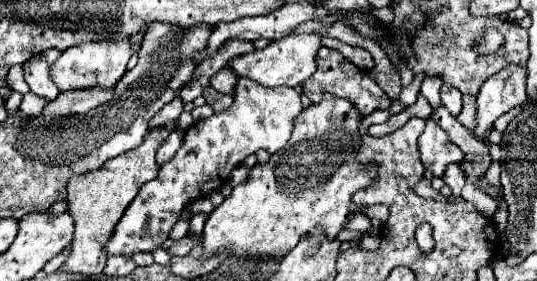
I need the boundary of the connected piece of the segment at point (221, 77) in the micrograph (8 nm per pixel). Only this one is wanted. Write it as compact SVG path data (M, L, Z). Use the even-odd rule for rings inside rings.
M223 67L221 71L217 71L213 77L211 77L211 87L217 89L219 93L229 93L233 95L233 87L237 83L237 73L229 67Z

